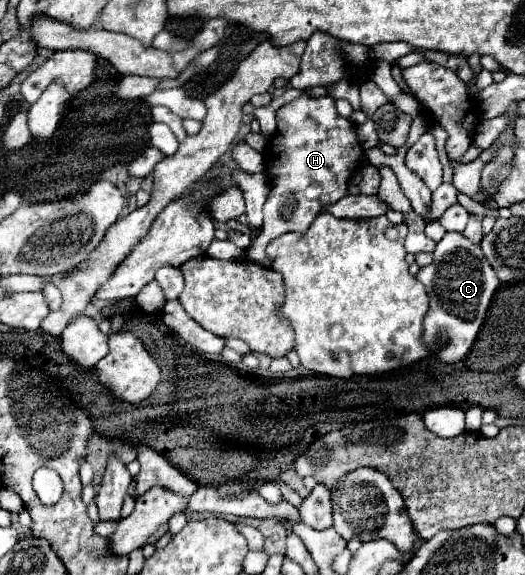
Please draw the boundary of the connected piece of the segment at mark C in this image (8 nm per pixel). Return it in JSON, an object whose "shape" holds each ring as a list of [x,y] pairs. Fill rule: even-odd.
{"shape":[[[445,233],[433,255],[433,263],[423,267],[415,277],[425,285],[429,297],[429,311],[423,317],[421,339],[439,361],[457,363],[467,355],[478,336],[493,293],[501,287],[501,281],[497,279],[489,261],[483,257],[481,247],[471,243],[461,233]]]}

